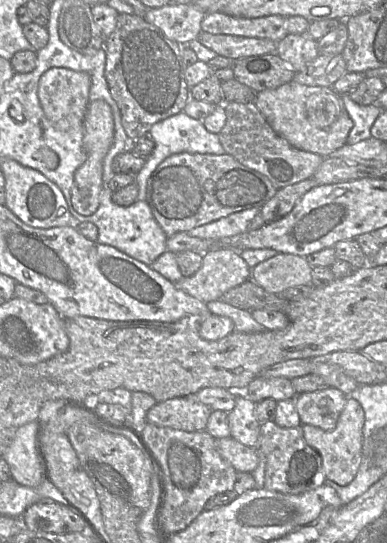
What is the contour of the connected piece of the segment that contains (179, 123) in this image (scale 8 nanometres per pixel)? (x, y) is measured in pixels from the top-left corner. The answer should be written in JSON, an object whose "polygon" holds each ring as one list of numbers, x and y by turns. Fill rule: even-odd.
{"polygon":[[184,112,177,113,152,125,148,137,154,141,154,149,134,179,134,182,139,188,138,200,140,201,145,201,146,186,149,177,167,157,183,152,213,155,221,155,225,153,218,135,206,130,201,121,191,118]]}

